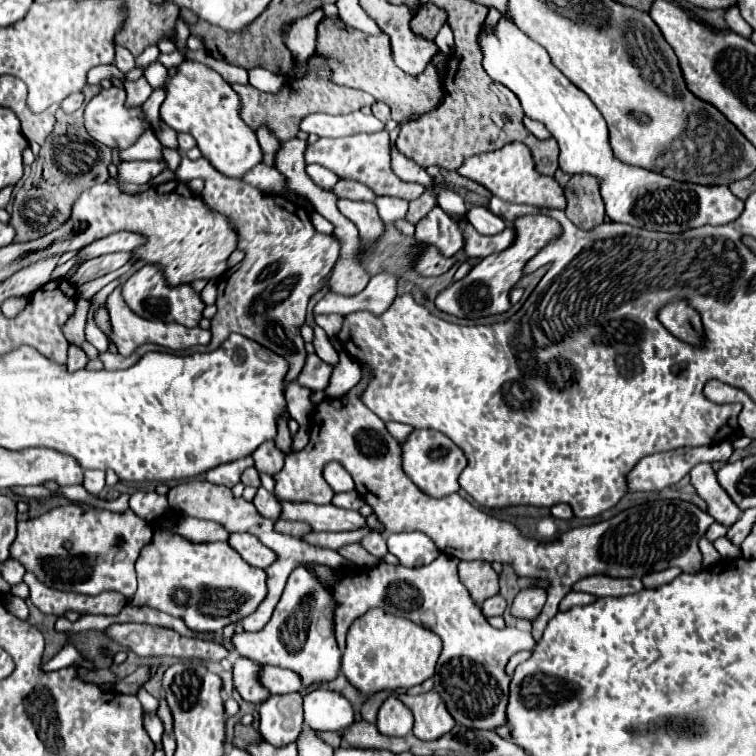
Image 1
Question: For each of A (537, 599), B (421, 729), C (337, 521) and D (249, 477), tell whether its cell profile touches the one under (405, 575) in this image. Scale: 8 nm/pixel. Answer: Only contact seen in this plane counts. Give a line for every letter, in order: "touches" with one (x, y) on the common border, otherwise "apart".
A: touches (524, 619)
B: touches (445, 705)
C: apart
D: apart

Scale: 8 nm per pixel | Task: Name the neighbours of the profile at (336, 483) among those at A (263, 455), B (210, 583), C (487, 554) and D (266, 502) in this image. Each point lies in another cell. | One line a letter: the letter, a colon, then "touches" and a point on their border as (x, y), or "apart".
A: apart
B: apart
C: touches (344, 468)
D: apart

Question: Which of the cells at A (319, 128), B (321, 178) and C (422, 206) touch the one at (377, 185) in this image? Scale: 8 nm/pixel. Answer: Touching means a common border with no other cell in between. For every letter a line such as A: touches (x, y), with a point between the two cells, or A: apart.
A: touches (352, 135)
B: touches (324, 167)
C: touches (419, 197)

